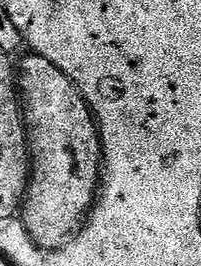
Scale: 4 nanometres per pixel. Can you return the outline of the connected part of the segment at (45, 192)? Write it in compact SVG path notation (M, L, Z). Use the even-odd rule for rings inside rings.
M30 52L22 60L16 66L16 81L30 147L30 185L20 219L37 246L58 250L82 229L95 204L102 177L102 141L94 113L76 84L44 56Z

